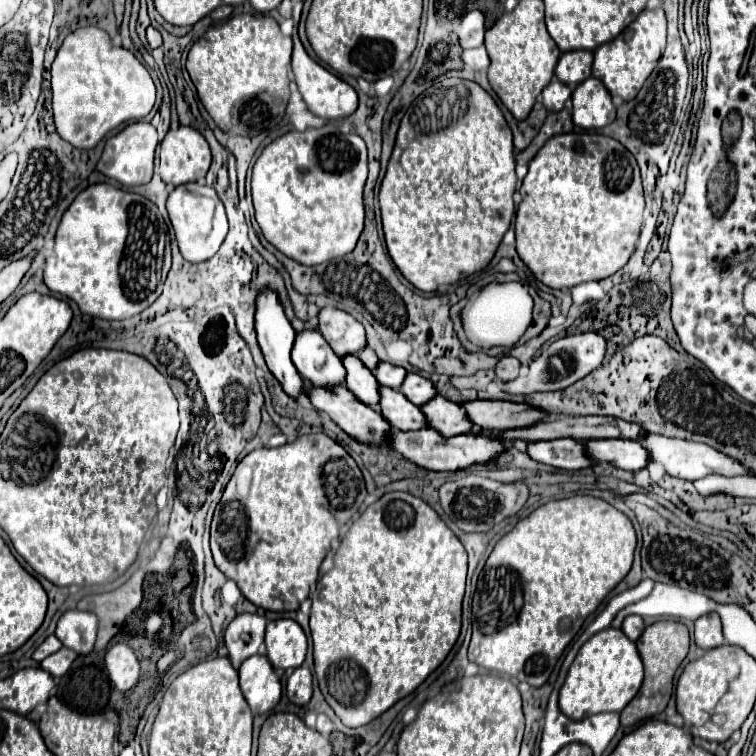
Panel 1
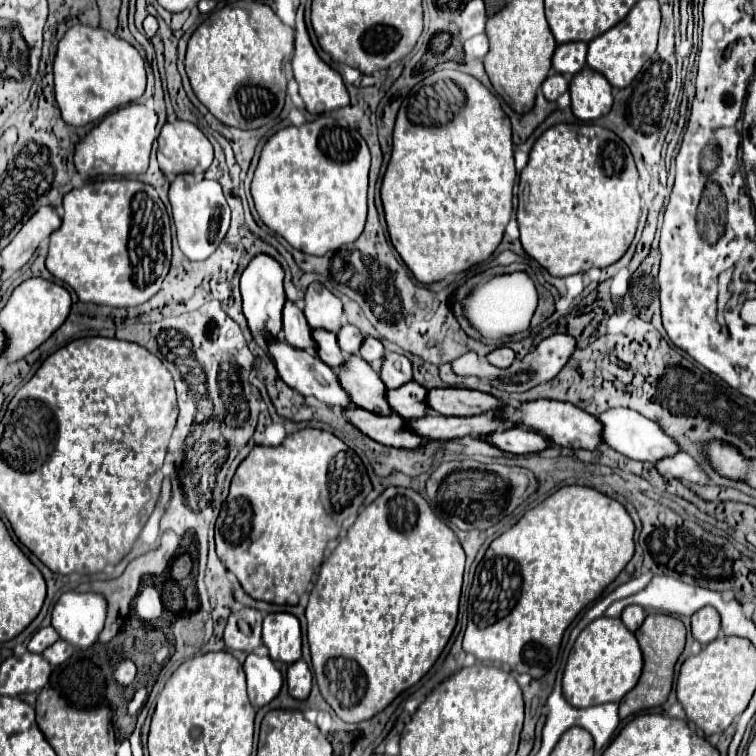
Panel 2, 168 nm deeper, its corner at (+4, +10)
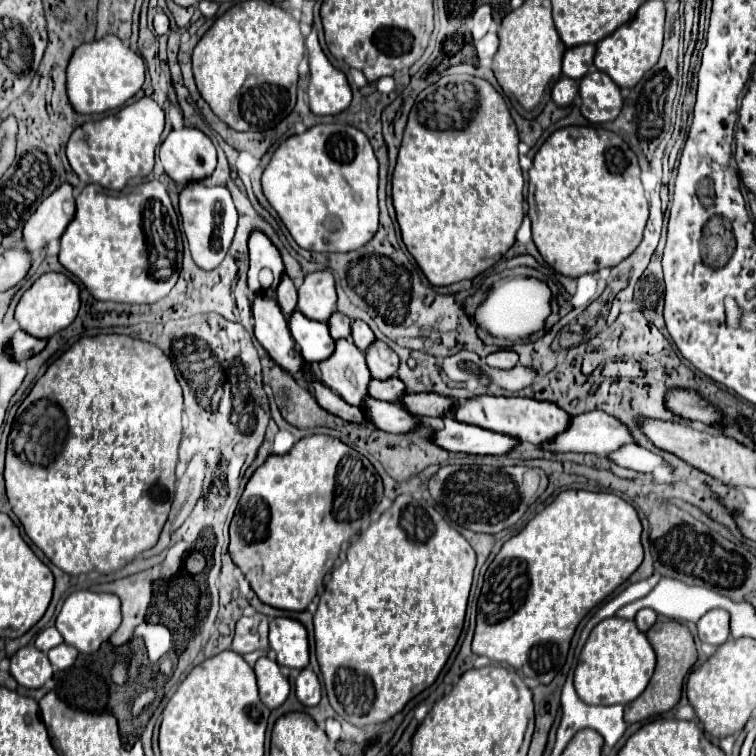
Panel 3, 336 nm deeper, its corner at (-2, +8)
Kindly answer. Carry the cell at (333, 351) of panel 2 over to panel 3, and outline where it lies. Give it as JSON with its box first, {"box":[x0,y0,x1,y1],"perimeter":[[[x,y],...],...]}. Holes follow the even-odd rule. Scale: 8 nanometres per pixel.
{"box":[289,310,335,364],"perimeter":[[[295,310],[289,318],[289,330],[297,348],[301,350],[301,356],[309,364],[327,360],[327,356],[335,352],[335,340],[331,338],[327,324],[307,320],[299,310]]]}

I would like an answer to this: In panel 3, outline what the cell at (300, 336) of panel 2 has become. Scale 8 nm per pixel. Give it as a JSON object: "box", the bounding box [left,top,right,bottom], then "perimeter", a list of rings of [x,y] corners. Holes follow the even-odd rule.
{"box":[277,274,297,318],"perimeter":[[[287,274],[283,276],[281,284],[277,286],[277,302],[279,302],[285,318],[291,316],[291,312],[295,312],[295,308],[297,308],[297,288]]]}

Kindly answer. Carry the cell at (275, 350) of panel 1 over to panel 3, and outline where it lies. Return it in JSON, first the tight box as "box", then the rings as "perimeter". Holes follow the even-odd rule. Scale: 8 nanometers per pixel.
{"box":[249,232,285,296],"perimeter":[[[253,232],[251,238],[249,238],[249,256],[251,256],[251,268],[249,268],[249,290],[255,294],[259,292],[259,272],[263,268],[269,268],[275,276],[275,282],[269,290],[269,294],[273,296],[275,288],[279,286],[279,280],[281,276],[285,274],[285,266],[283,266],[283,260],[281,260],[281,254],[279,250],[271,244],[271,240],[261,234],[261,232]]]}

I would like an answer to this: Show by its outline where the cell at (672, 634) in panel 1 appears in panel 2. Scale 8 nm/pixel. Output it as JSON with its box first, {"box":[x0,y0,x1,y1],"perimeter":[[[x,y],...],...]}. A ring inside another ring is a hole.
{"box":[619,614,685,718],"perimeter":[[[649,614],[645,618],[645,622],[641,624],[641,628],[635,632],[639,646],[643,650],[643,674],[641,674],[641,682],[637,682],[637,690],[633,690],[633,694],[627,694],[621,702],[619,702],[619,714],[621,718],[633,716],[641,710],[649,710],[655,706],[661,706],[673,686],[673,670],[675,670],[675,662],[679,660],[683,648],[685,648],[685,626],[679,618],[669,616],[669,614]]]}

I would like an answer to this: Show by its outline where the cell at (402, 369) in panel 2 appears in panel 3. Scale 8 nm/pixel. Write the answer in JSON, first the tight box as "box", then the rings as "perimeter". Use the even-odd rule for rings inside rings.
{"box":[367,340,399,380],"perimeter":[[[377,340],[367,352],[367,366],[371,370],[371,376],[377,380],[387,380],[391,376],[397,376],[399,370],[399,356],[381,340]]]}

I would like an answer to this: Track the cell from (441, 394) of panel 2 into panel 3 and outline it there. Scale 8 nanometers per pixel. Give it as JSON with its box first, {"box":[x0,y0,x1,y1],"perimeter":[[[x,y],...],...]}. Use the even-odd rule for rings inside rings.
{"box":[401,392,455,418],"perimeter":[[[431,392],[405,394],[401,402],[415,416],[441,416],[441,418],[451,414],[451,404],[455,404],[453,398],[443,394],[431,394]]]}

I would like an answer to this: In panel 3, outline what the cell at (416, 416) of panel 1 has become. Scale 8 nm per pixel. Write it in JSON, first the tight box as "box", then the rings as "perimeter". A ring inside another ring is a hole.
{"box":[319,340,371,408],"perimeter":[[[337,340],[335,346],[333,356],[319,364],[321,380],[351,406],[363,408],[363,396],[369,396],[367,384],[371,382],[365,354],[349,340]]]}

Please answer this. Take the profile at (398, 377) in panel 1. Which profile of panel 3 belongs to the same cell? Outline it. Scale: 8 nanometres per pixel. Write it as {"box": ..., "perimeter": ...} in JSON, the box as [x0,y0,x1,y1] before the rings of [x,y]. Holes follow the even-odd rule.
{"box":[351,320,377,352],"perimeter":[[[355,320],[353,326],[351,326],[351,336],[353,336],[353,342],[355,346],[359,346],[361,352],[365,352],[369,348],[369,344],[373,344],[377,338],[375,334],[371,332],[371,328],[363,322],[363,320]]]}

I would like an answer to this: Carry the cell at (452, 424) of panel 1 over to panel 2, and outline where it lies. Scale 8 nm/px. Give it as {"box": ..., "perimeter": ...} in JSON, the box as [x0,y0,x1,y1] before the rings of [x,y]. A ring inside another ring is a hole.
{"box":[385,382,427,418],"perimeter":[[[407,382],[399,388],[387,390],[385,398],[393,414],[401,418],[421,418],[427,412],[425,394],[427,390],[423,386],[417,386],[417,382]]]}

